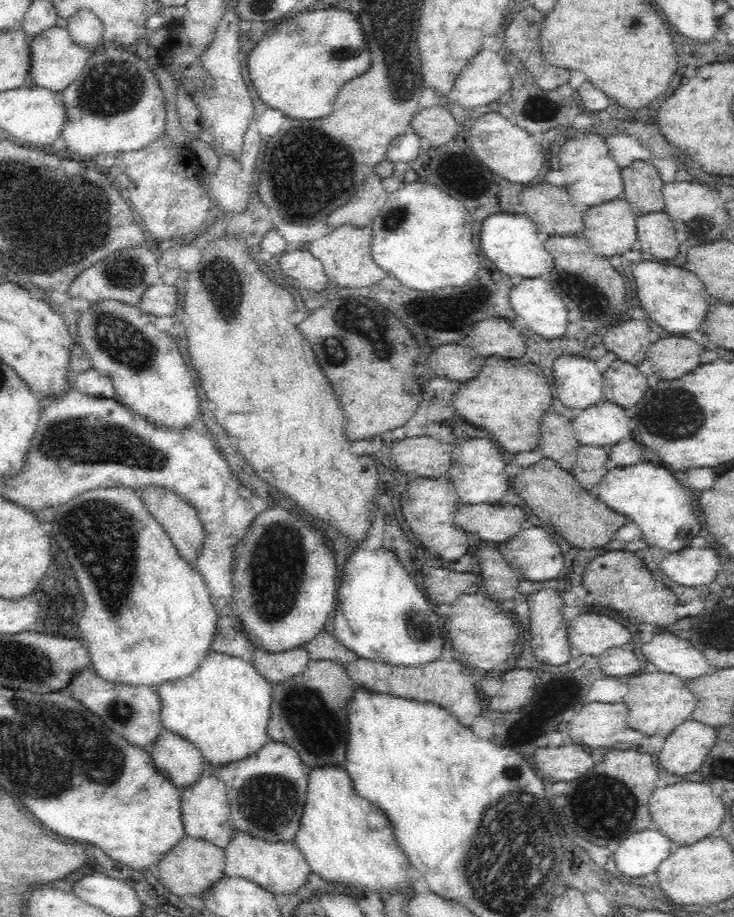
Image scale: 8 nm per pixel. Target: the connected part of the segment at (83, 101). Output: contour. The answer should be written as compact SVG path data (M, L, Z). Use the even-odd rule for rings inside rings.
M103 43L62 94L67 116L60 140L70 154L94 160L97 154L140 150L164 134L167 110L160 83L133 48Z

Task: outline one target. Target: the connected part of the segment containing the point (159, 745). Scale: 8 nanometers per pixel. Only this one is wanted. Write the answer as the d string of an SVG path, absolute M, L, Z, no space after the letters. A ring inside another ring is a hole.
M168 730L149 748L156 770L174 786L188 788L206 771L202 753L194 744Z

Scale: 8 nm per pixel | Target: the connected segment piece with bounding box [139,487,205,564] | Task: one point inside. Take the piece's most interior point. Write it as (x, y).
(180, 520)

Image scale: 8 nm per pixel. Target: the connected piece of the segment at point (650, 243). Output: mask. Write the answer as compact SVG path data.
M664 211L640 215L635 220L637 232L636 250L652 254L659 260L670 260L678 254L675 226Z

